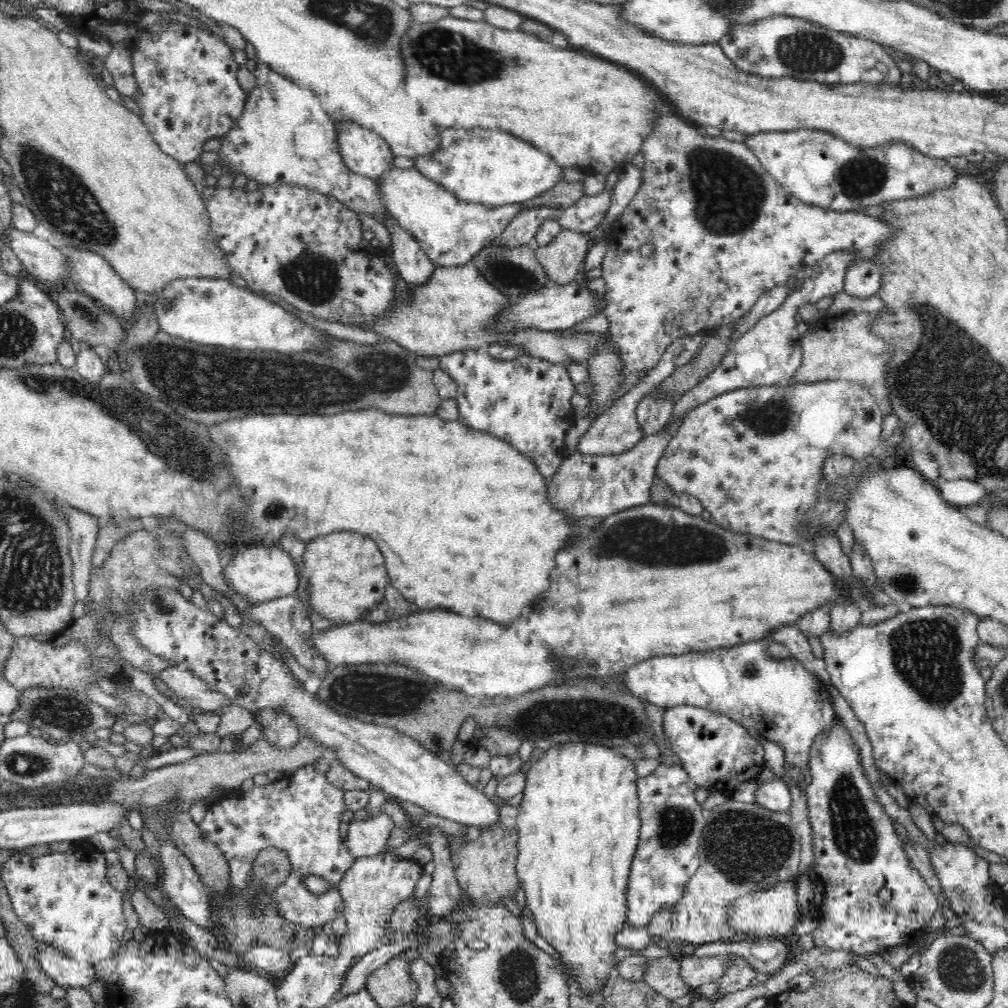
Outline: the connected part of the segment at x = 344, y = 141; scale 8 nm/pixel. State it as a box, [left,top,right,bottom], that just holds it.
[334,120,395,179]

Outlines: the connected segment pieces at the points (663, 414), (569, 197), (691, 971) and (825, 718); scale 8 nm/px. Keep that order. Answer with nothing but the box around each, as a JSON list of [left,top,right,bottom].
[[637,393,672,438],[520,180,584,209],[680,955,724,990],[624,637,838,770]]

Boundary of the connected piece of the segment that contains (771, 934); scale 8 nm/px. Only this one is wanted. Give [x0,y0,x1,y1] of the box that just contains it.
[729,880,802,938]

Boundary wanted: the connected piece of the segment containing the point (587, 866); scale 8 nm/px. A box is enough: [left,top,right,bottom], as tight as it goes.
[514,742,641,992]

